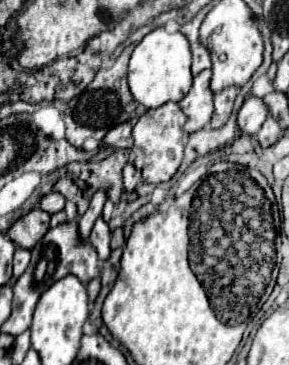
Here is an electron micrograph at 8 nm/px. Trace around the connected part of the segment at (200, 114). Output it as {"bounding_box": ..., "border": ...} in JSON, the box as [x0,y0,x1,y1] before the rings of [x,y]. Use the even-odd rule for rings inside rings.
{"bounding_box":[179,69,213,133],"border":[[[211,69],[201,71],[197,77],[193,77],[193,87],[189,93],[179,101],[179,107],[187,115],[185,131],[193,133],[209,125],[213,115],[213,91],[209,89],[211,81]]]}

